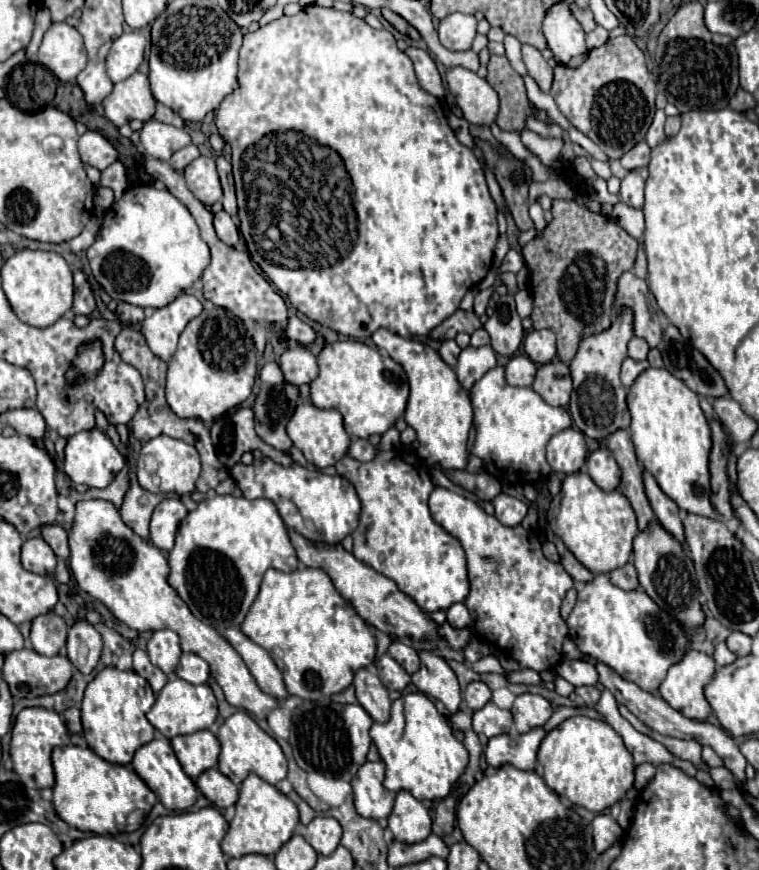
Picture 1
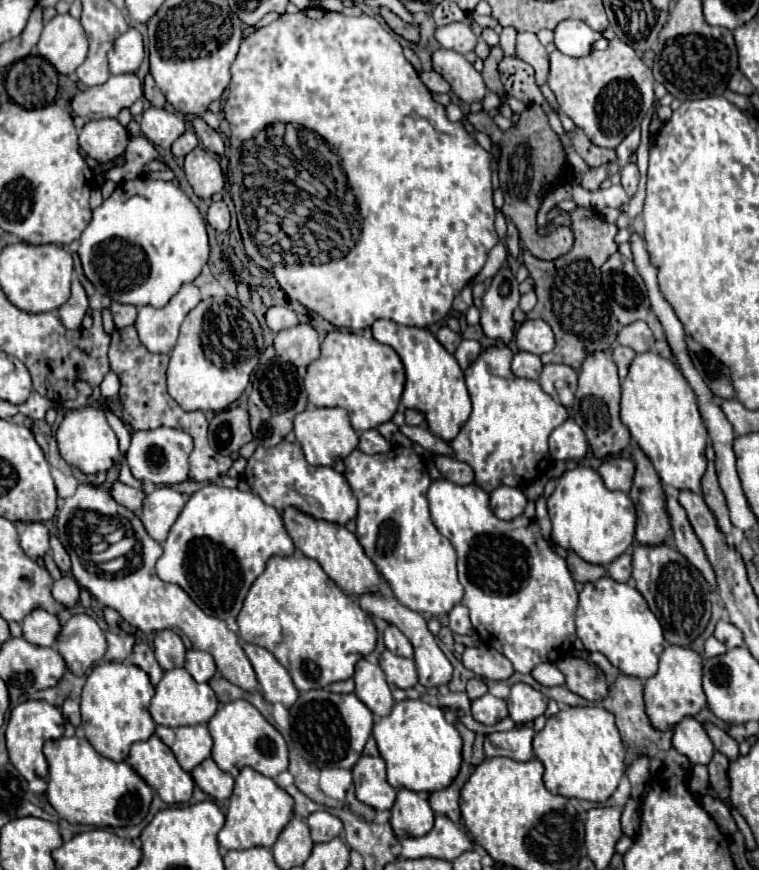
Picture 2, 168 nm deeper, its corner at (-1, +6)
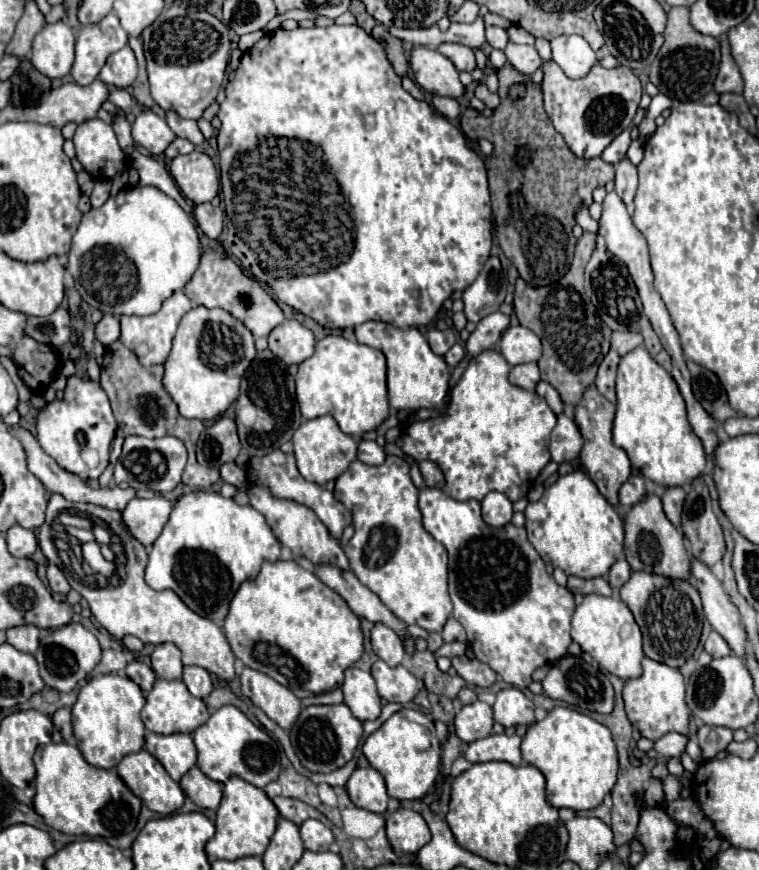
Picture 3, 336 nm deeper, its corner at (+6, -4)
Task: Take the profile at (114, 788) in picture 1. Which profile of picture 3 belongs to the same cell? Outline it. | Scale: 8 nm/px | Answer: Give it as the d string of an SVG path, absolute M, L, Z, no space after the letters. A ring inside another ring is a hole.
M47 744L39 746L33 756L37 768L37 794L35 812L43 816L45 824L75 836L111 838L133 832L141 810L141 800L131 794L119 774L103 768L95 768L85 762L77 746L71 744Z

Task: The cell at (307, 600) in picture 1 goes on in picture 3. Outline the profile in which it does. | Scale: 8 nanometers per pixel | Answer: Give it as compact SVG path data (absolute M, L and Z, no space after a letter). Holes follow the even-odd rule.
M263 562L255 580L239 586L223 624L233 654L299 698L331 692L343 684L343 672L363 656L359 618L347 602L297 562Z

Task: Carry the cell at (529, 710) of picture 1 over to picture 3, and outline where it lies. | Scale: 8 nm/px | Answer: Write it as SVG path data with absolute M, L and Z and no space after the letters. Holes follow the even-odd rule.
M505 688L497 694L493 706L495 720L505 728L531 726L535 722L535 706L519 688Z

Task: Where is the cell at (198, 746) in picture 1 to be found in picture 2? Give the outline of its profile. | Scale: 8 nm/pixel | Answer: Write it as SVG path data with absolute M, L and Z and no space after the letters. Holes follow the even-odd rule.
M204 724L196 726L180 726L180 728L168 728L168 726L156 726L156 736L170 746L174 756L178 758L178 764L190 772L194 766L198 766L202 760L210 758L210 746L212 738Z

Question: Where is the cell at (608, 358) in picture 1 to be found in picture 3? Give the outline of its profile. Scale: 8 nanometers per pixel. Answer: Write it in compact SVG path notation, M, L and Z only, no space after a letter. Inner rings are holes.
M587 386L587 390L581 396L581 402L575 406L575 424L585 440L585 446L581 450L581 464L585 466L587 474L599 488L599 492L617 506L617 490L619 486L629 478L631 474L631 462L627 452L623 448L615 448L611 442L611 428L613 428L613 416L615 416L615 404L611 404L597 388Z

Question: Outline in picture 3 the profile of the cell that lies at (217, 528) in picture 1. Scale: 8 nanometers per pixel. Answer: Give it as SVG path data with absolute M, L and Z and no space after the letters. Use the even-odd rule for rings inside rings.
M197 490L181 496L165 524L161 536L155 540L149 552L149 564L145 570L145 582L153 590L173 590L195 614L209 618L217 626L223 624L229 604L239 590L239 584L253 580L259 574L261 562L277 562L281 558L281 544L271 532L265 516L253 506L239 506L233 498L223 498L213 490Z

